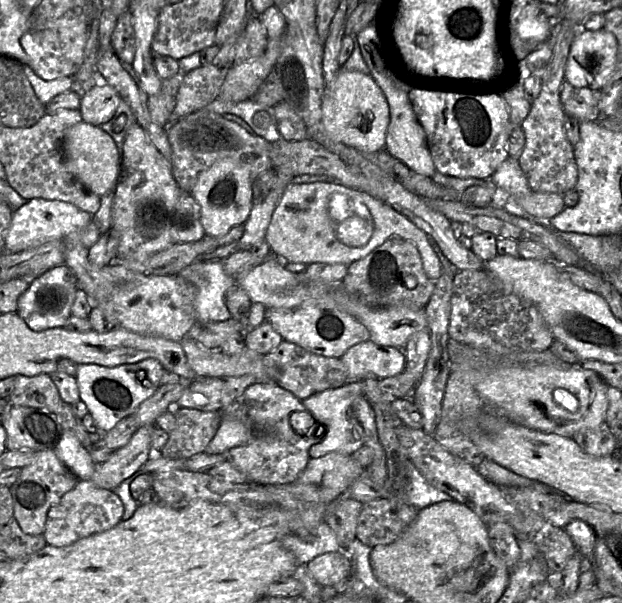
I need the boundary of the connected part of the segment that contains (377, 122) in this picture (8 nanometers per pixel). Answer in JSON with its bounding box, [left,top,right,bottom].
[321,69,390,154]

